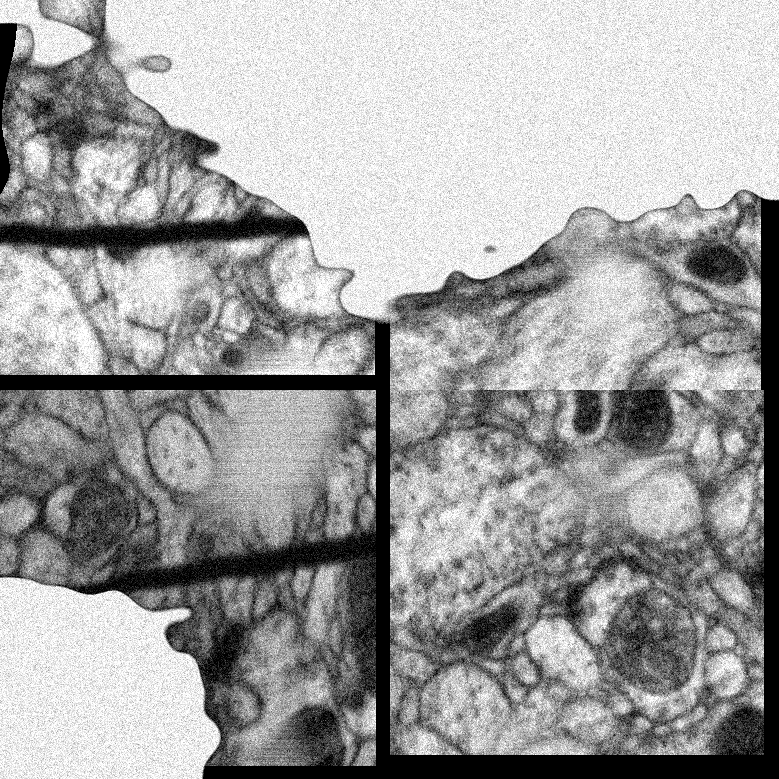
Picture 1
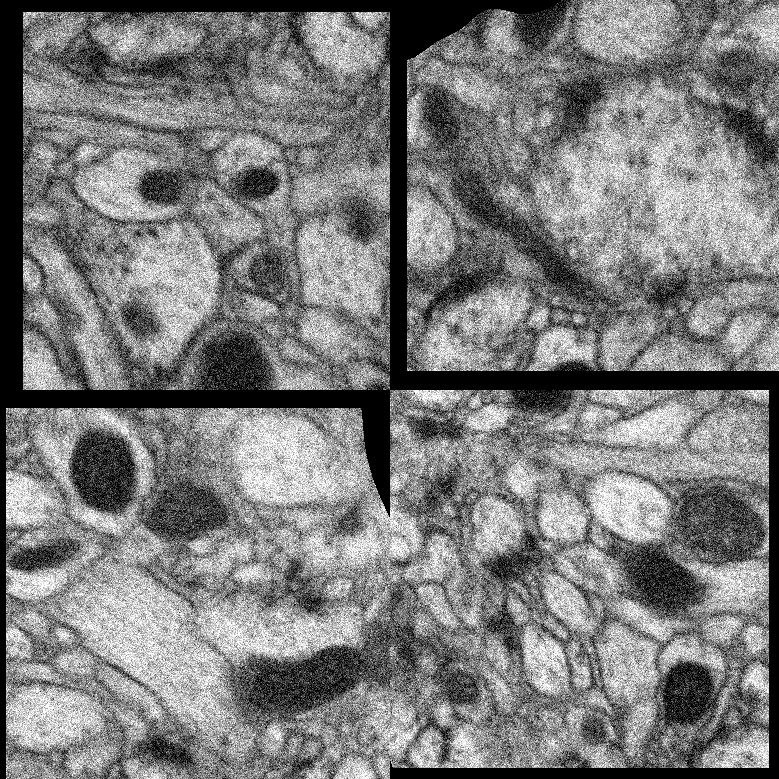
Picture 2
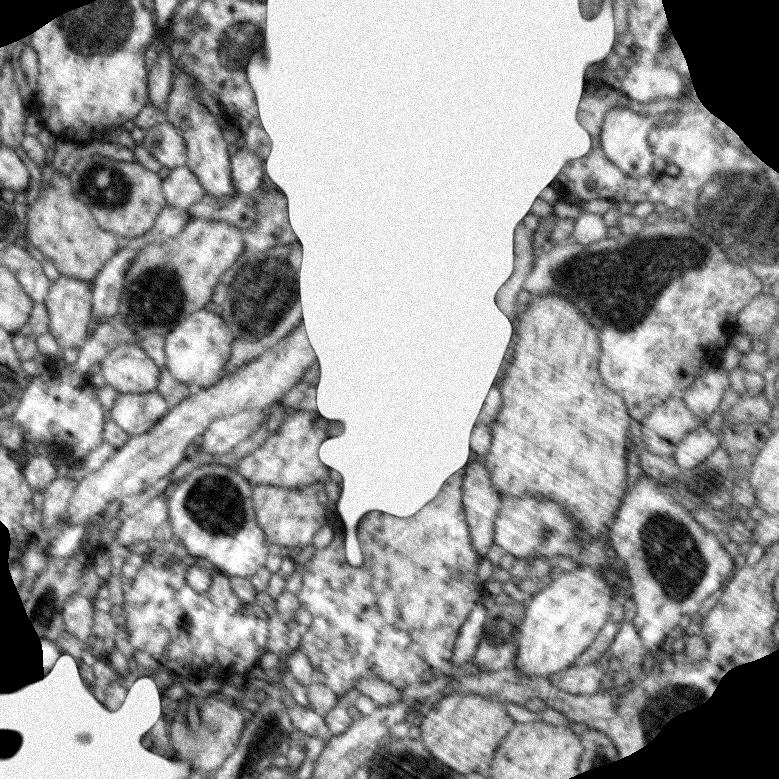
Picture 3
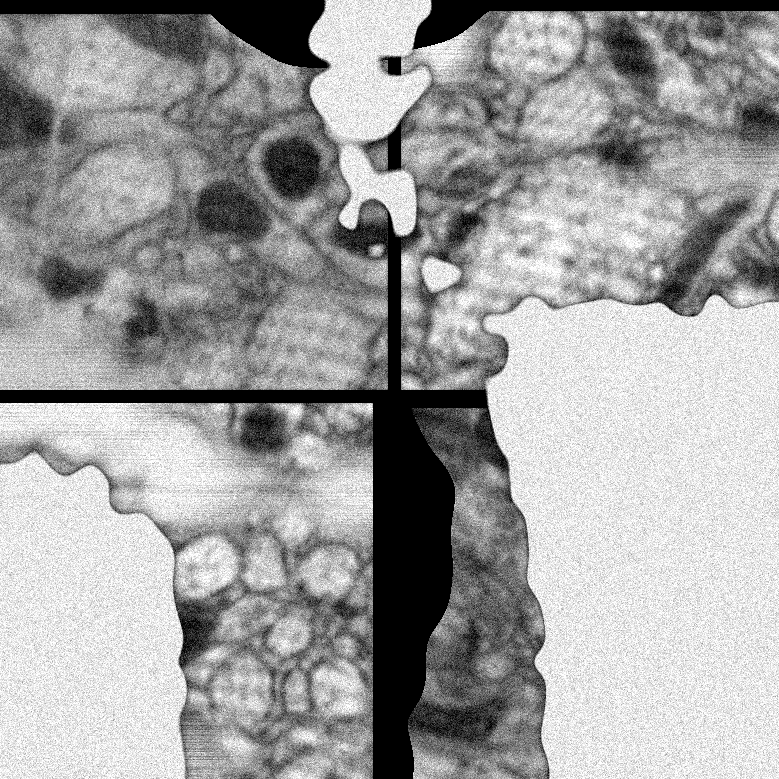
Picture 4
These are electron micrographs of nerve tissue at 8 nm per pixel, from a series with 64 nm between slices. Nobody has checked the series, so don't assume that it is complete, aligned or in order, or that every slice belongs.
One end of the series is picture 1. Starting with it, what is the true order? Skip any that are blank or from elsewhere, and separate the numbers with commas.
1, 4, 2, 3

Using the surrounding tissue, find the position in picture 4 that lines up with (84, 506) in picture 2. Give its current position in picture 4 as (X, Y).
(317, 192)

